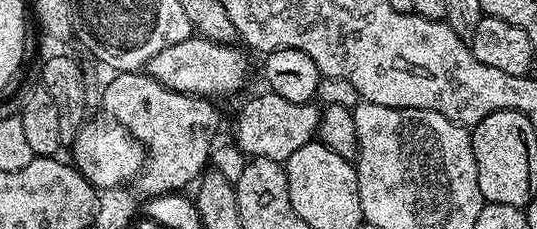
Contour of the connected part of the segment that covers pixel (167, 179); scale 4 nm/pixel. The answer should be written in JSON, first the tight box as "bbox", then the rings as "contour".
{"bbox":[103,72,219,196],"contour":[[[119,72],[103,90],[103,110],[112,122],[120,122],[134,138],[139,141],[149,157],[137,175],[140,195],[154,196],[186,191],[186,186],[196,181],[208,169],[213,147],[216,145],[215,133],[219,130],[219,112],[207,96],[182,94],[165,88],[153,80],[146,72]]]}

